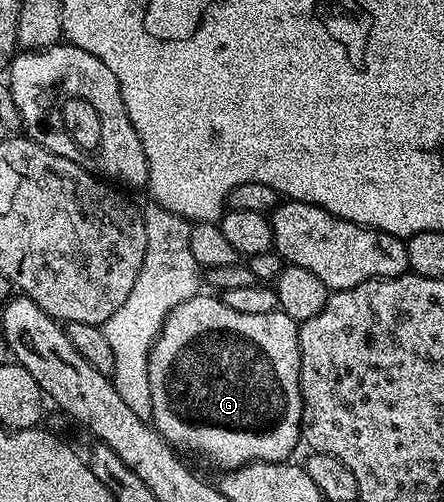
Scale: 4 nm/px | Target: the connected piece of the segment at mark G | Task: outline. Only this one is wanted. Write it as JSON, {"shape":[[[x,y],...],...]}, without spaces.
{"shape":[[[219,296],[191,297],[186,303],[176,305],[170,315],[164,320],[156,342],[148,356],[150,367],[150,399],[152,400],[151,424],[157,433],[177,450],[189,449],[192,453],[201,453],[208,461],[213,461],[220,471],[237,469],[240,465],[248,465],[252,461],[283,461],[299,446],[302,441],[302,426],[304,424],[304,400],[300,390],[300,327],[297,321],[290,319],[290,315],[281,313],[267,313],[266,315],[242,315],[242,311],[234,311],[226,307],[226,303]]]}

